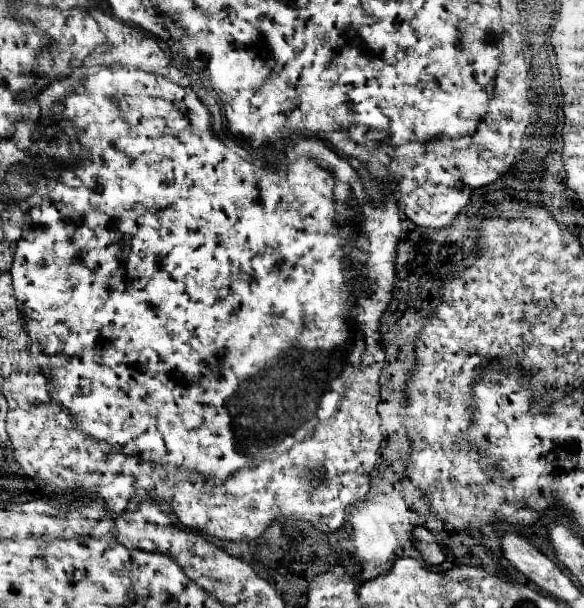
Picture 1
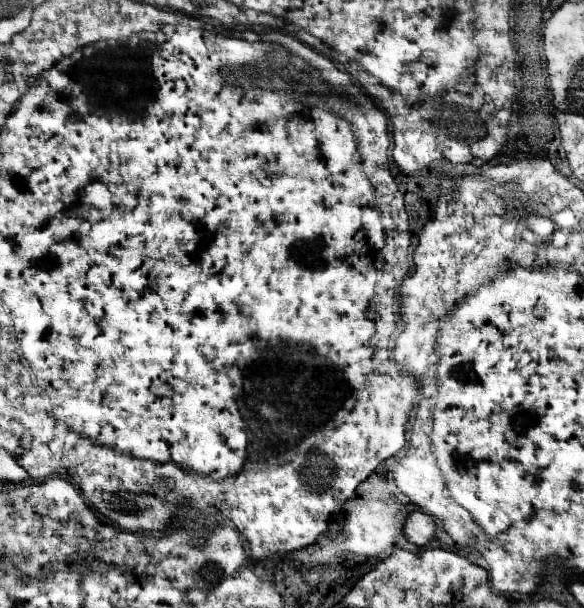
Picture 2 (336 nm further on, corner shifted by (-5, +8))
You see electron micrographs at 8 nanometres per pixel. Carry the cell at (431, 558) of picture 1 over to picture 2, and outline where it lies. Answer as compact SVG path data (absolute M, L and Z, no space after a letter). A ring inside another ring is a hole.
M411 512L407 516L403 530L405 530L405 536L409 542L413 542L417 546L425 546L435 534L435 522L425 512Z

